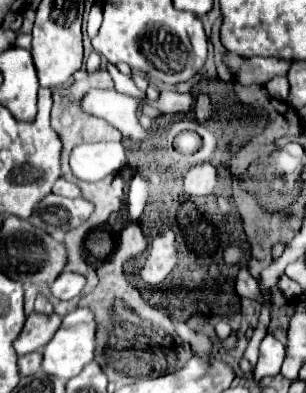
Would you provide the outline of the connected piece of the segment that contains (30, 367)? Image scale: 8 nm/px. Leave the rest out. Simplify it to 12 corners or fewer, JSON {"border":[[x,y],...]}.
{"border":[[40,352],[18,358],[20,376],[40,368]]}

